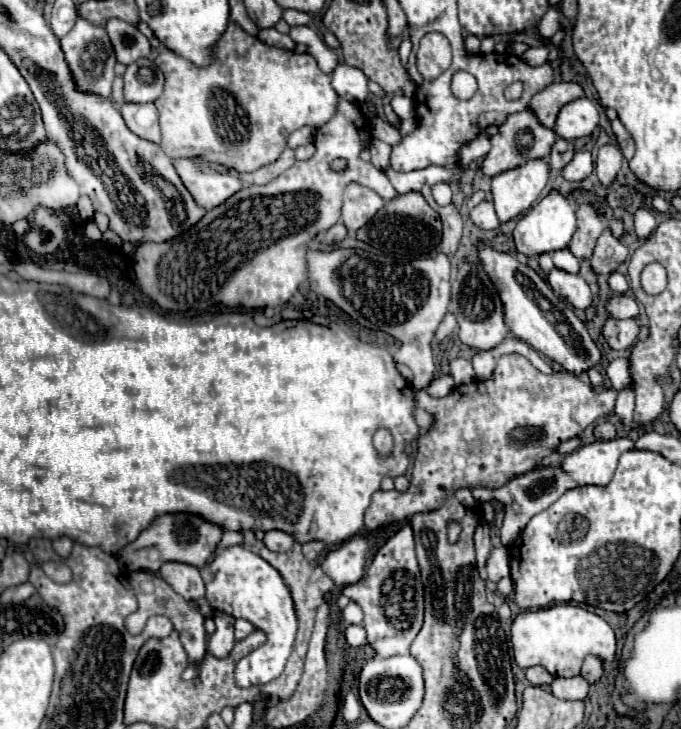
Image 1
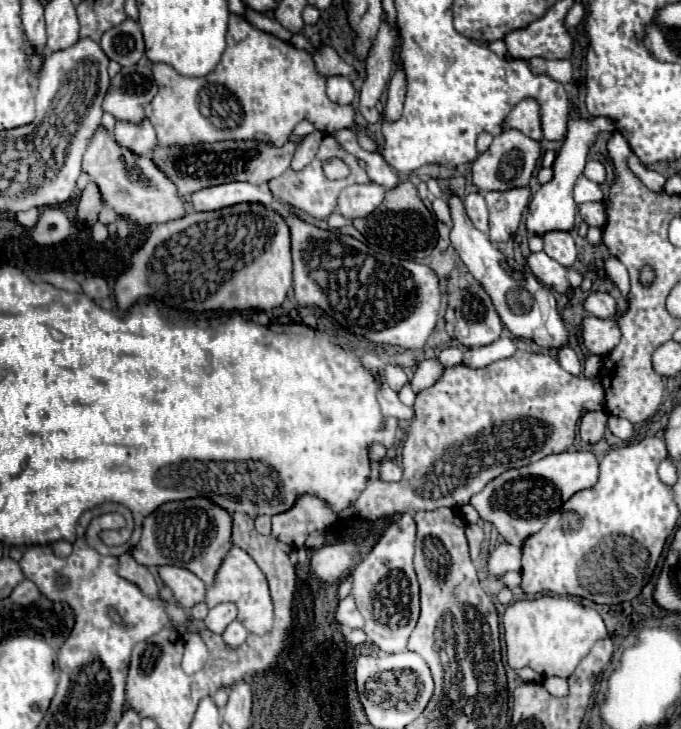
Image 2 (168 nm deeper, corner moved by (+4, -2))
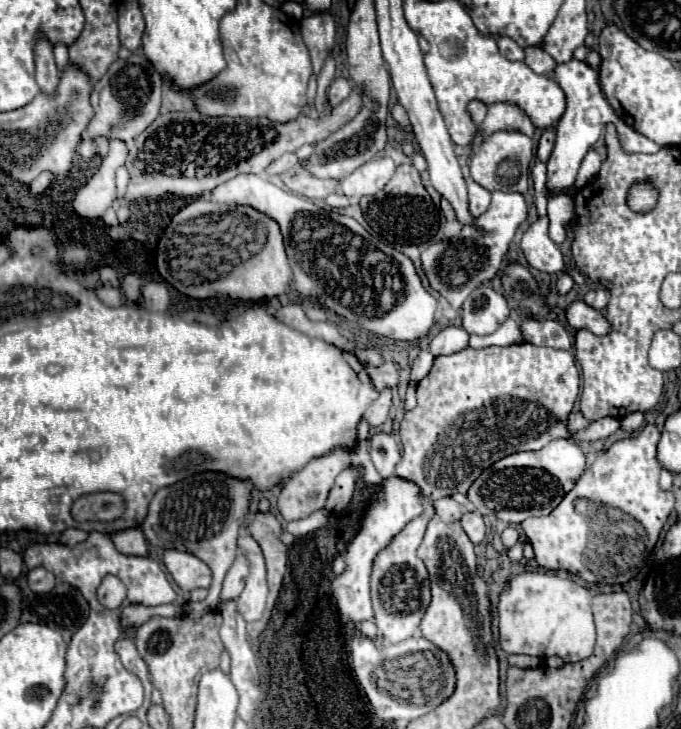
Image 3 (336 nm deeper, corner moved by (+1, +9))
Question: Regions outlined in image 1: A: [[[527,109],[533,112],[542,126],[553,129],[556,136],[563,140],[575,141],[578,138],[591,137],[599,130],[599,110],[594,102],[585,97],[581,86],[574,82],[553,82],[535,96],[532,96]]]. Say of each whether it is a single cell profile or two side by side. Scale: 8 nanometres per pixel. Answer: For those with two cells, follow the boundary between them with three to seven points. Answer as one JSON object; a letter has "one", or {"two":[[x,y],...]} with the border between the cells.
{"A":{"two":[[584,97],[580,96],[568,101],[559,110],[553,128]]}}

